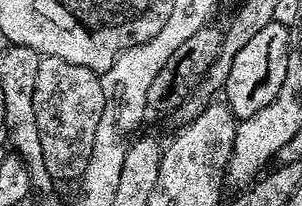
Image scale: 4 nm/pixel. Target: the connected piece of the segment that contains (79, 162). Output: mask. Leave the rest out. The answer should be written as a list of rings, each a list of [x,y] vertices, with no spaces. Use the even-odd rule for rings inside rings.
[[[40,58],[37,86],[33,88],[33,113],[37,113],[41,153],[52,180],[82,180],[93,153],[101,109],[105,109],[105,93],[102,78],[95,71],[61,58]]]

